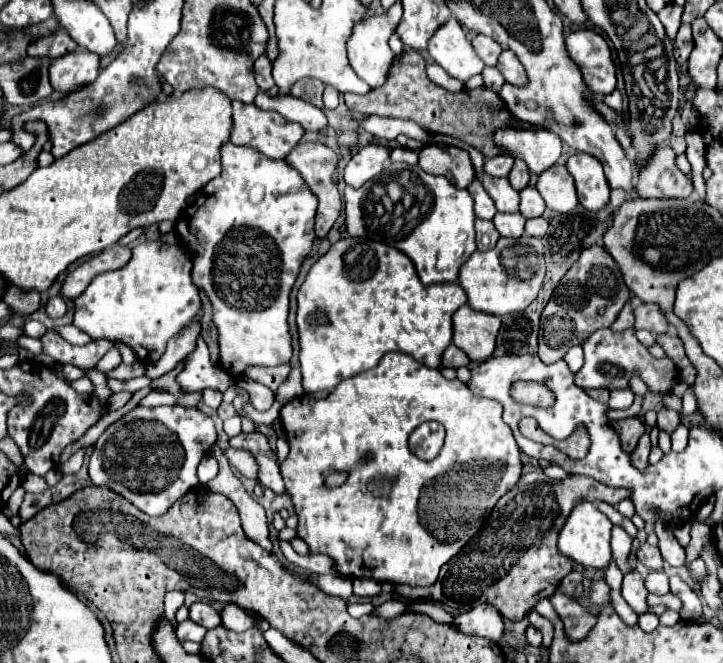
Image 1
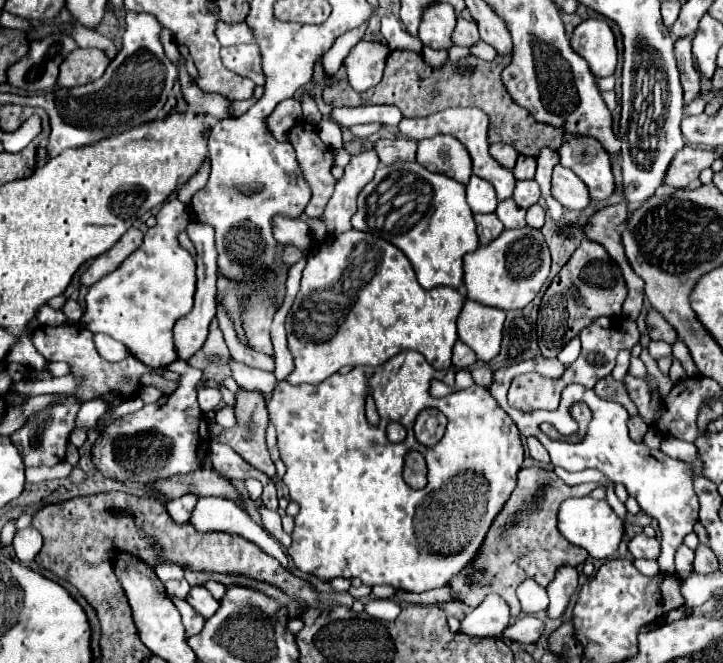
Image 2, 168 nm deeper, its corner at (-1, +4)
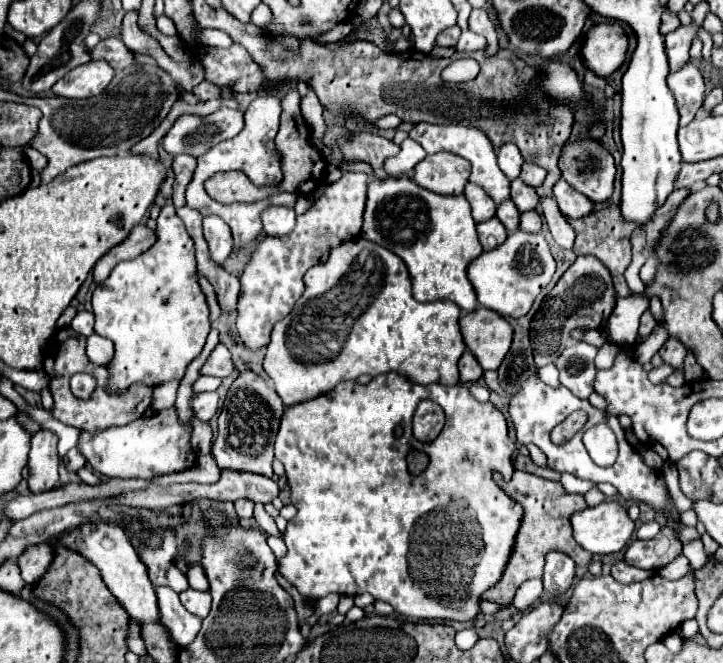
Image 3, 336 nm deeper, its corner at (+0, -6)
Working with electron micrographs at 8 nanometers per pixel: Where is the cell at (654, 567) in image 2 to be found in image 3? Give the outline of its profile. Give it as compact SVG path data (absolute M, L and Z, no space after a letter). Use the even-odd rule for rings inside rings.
M624 560L614 564L612 566L612 576L618 580L618 582L624 582L624 584L630 584L630 582L638 582L638 580L644 580L646 576L650 576L650 572L646 570L638 570L630 564L626 564Z

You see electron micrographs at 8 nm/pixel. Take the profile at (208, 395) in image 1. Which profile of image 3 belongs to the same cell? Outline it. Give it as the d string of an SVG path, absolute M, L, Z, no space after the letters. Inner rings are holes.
M200 392L200 394L194 394L194 400L192 400L192 410L194 414L208 422L216 410L218 410L218 394L216 392Z

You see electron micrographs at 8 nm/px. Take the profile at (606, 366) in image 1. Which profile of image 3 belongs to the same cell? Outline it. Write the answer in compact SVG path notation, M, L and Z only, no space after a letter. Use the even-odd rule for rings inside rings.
M586 342L568 344L566 350L554 362L560 370L562 386L574 392L578 398L588 398L594 392L594 356L598 348Z

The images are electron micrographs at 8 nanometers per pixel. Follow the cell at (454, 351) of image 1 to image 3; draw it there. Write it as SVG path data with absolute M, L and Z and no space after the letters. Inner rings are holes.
M466 350L458 362L460 366L460 382L476 382L482 378L484 370L478 364L478 360L474 358L474 354L470 350Z

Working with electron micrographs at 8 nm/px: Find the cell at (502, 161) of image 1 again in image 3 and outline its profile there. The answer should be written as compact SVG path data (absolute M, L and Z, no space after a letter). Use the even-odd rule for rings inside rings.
M504 144L504 146L498 148L498 166L510 180L520 176L522 164L524 164L524 160L522 160L522 154L520 154L518 146Z

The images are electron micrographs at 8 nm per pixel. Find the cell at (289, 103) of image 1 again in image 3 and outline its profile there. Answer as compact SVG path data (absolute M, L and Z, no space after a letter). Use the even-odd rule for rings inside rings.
M220 108L208 116L184 114L180 116L170 132L162 138L162 148L172 154L202 156L210 146L234 138L244 126L244 112L232 108Z

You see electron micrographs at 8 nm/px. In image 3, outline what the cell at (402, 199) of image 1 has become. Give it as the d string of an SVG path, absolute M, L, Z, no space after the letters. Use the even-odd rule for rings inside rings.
M410 178L400 180L372 180L368 184L368 202L364 212L364 228L362 238L376 242L394 254L398 254L410 272L412 294L418 302L434 302L434 300L452 300L464 312L472 312L478 306L476 292L466 276L468 264L482 254L482 246L476 234L476 222L470 216L470 204L464 196L440 196L430 190L420 188Z

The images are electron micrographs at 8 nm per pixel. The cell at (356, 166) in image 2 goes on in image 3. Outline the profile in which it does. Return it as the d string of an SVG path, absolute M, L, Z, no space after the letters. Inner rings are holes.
M344 172L342 178L334 184L328 184L322 192L322 196L316 198L316 202L310 206L310 210L302 216L296 218L296 228L286 234L286 236L268 236L258 242L256 250L250 256L250 262L246 264L242 276L240 276L240 296L238 296L238 320L236 320L236 330L242 340L242 344L248 350L260 350L270 342L270 332L274 324L290 314L294 308L296 300L304 292L304 280L302 276L306 274L308 268L312 268L318 262L324 262L326 256L332 252L332 248L356 238L362 230L362 214L366 206L366 186L368 186L368 176L366 174L356 174L356 172Z

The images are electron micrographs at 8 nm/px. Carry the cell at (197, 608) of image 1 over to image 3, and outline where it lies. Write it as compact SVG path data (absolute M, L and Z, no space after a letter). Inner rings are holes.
M188 588L186 592L180 594L180 602L184 604L184 608L200 618L206 618L208 612L210 612L210 594L208 592L200 592L200 590L194 590L194 588Z

